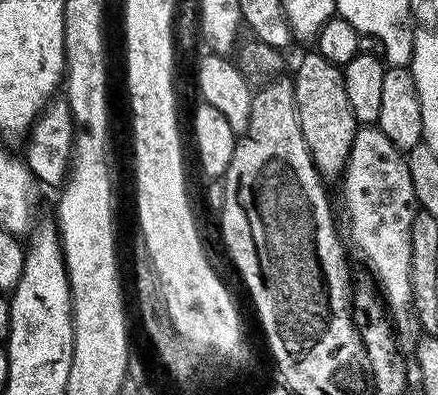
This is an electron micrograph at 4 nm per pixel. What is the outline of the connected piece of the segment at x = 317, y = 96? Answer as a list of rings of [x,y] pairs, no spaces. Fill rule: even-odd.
[[[317,51],[306,53],[298,65],[298,74],[292,77],[296,105],[300,115],[300,131],[304,131],[304,143],[312,155],[314,165],[323,178],[341,178],[350,154],[355,152],[354,140],[358,137],[360,124],[352,113],[345,89],[345,75],[339,66],[333,65]],[[306,103],[334,103],[334,105],[306,105]]]

